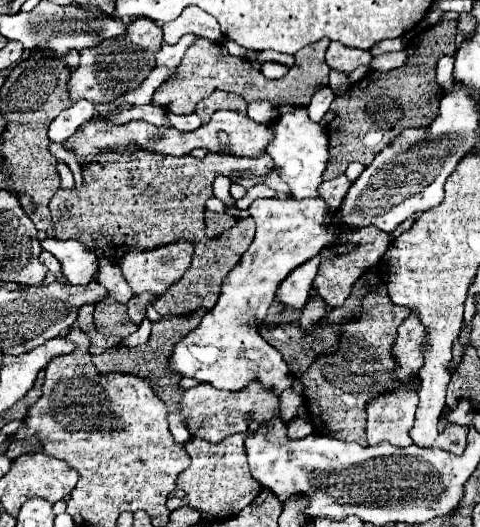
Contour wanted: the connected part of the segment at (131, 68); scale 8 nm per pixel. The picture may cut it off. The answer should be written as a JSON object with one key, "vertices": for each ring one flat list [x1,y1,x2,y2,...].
{"vertices":[[139,18,127,26,127,38,111,38,103,42,103,46,95,46,95,50,81,50,81,64,69,80,71,102,75,104,85,98,105,104,127,90,135,90,135,86,155,68,155,50,159,50,161,40,161,28,149,18]]}

